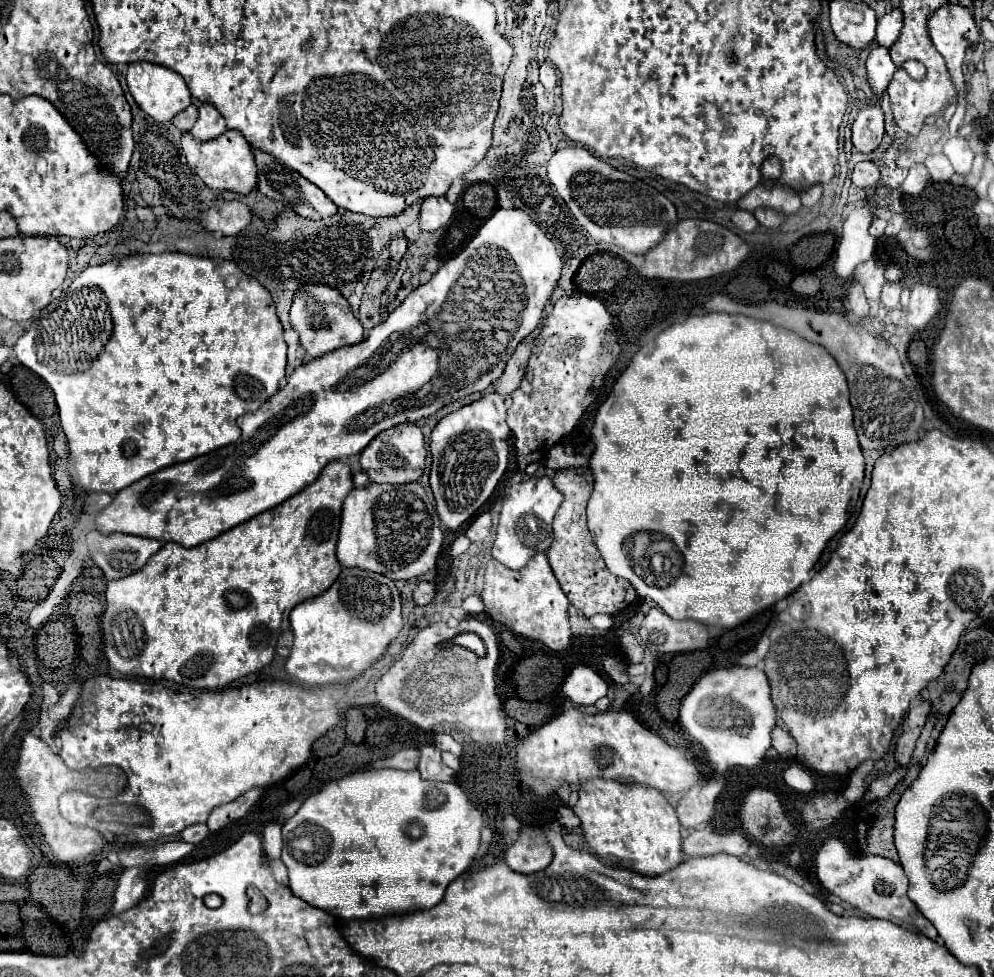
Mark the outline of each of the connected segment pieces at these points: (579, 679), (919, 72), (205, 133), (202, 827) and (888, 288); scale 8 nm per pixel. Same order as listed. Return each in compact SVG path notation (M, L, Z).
M575 666L561 690L579 706L593 706L599 698L607 694L607 682L589 666Z
M909 60L909 61L905 62L905 64L903 66L906 67L906 71L908 72L908 74L912 78L914 78L918 81L922 80L926 74L926 68L920 62Z
M203 102L199 106L199 118L197 118L195 126L191 128L193 138L205 142L205 140L221 136L225 130L227 130L227 126L225 126L225 120L219 114L219 110L215 110L215 106L211 106L209 102Z
M193 824L193 826L189 826L187 830L181 832L181 840L191 842L191 844L199 844L199 842L203 842L207 836L209 836L207 824Z
M895 282L895 284L885 284L883 286L883 292L881 292L881 300L887 304L887 306L899 306L899 294L901 294L901 284Z

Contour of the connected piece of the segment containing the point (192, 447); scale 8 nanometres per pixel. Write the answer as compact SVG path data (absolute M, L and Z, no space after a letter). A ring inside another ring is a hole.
M181 252L139 254L139 256L127 256L123 260L111 260L101 266L85 268L61 292L61 298L57 298L53 306L41 310L39 318L35 318L31 322L31 328L17 340L17 344L13 346L13 352L19 358L19 362L25 366L25 368L17 370L17 374L11 380L11 388L13 388L15 398L21 404L25 404L39 418L51 418L53 414L57 414L57 406L59 406L61 428L69 440L67 470L69 470L73 484L75 486L79 484L79 488L83 488L87 492L107 492L107 494L117 494L119 490L131 486L133 482L137 482L161 468L167 468L177 462L187 462L191 458L203 456L211 450L217 450L221 446L235 442L241 434L241 430L237 426L237 418L241 414L255 412L259 406L263 406L277 392L279 382L285 376L285 366L287 366L287 344L283 340L283 326L275 314L275 304L271 300L271 294L267 294L267 290L263 290L263 284L255 282L255 278L243 274L243 270L239 270L239 266L235 266L235 262L215 262L211 258L189 256L189 254L181 254ZM233 274L237 278L237 286L227 288L225 280L227 280L227 276L233 276Z

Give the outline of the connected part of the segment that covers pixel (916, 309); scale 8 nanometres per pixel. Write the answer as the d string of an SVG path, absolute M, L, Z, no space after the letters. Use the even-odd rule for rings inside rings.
M915 284L911 288L911 300L907 306L907 322L913 328L925 328L933 316L941 310L939 290L929 284Z

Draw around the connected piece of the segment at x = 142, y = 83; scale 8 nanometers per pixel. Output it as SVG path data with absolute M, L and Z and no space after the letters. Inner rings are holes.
M131 62L127 68L127 86L133 100L141 106L145 114L149 114L157 122L167 122L183 108L191 104L191 92L183 78L167 66L159 66L153 62Z

